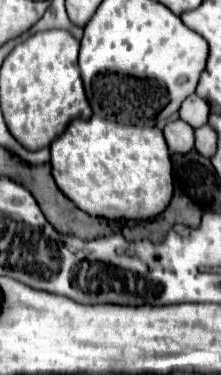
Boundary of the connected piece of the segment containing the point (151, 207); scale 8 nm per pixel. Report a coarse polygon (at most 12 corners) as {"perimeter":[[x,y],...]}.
{"perimeter":[[76,118],[50,144],[84,212],[146,220],[172,198],[162,130]]}

